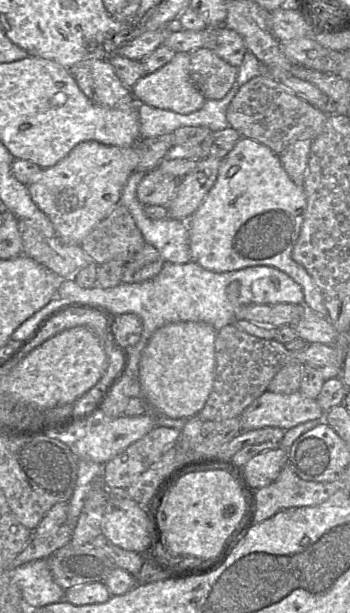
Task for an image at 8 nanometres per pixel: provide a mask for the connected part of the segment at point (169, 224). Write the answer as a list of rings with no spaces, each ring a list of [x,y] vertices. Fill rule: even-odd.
[[[134,171],[130,175],[122,190],[119,203],[125,206],[131,213],[138,229],[141,231],[144,241],[154,246],[165,262],[176,264],[188,263],[192,260],[192,257],[187,221],[181,221],[170,217],[157,220],[150,219],[144,212],[145,205],[142,205],[137,198],[137,186],[145,174],[146,172]]]

